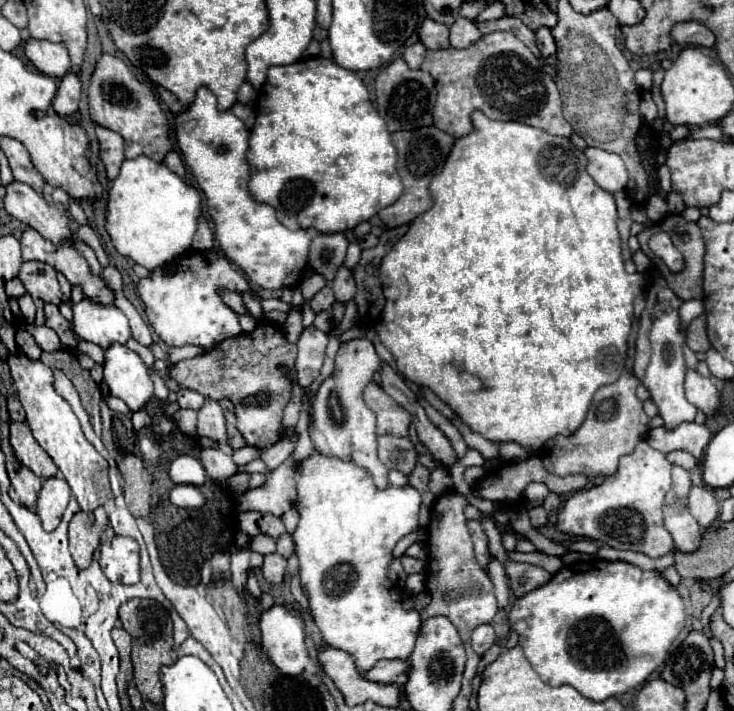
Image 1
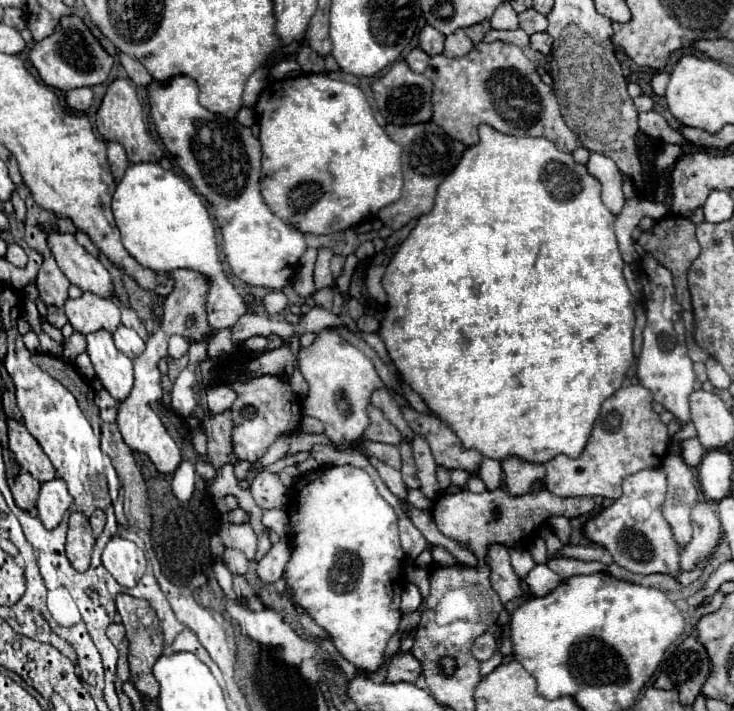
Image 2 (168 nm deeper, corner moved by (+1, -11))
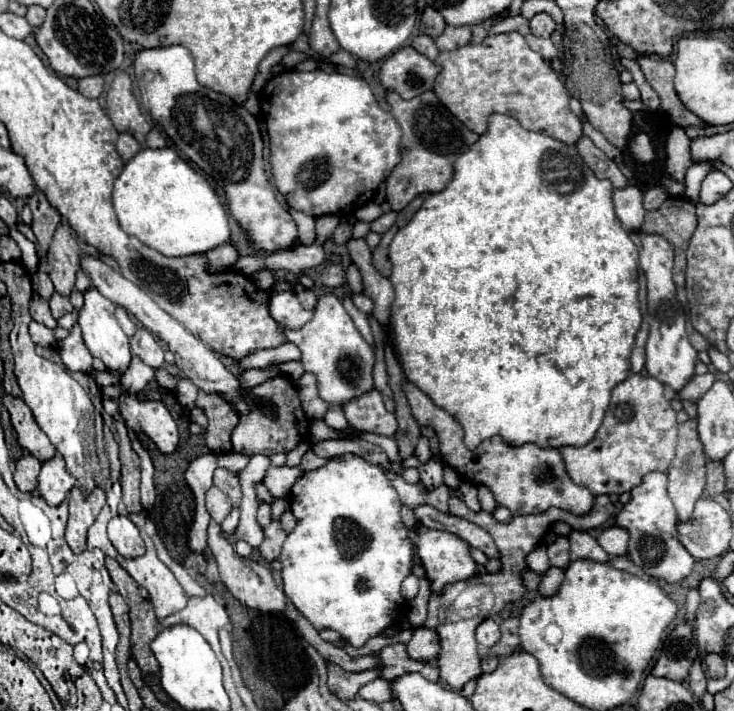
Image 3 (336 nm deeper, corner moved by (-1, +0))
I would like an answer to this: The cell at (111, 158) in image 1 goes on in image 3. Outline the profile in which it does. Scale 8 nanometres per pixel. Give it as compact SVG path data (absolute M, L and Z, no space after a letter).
M122 133L122 135L118 137L116 151L118 151L118 155L120 155L124 161L130 161L140 149L142 149L142 145L140 145L130 133Z

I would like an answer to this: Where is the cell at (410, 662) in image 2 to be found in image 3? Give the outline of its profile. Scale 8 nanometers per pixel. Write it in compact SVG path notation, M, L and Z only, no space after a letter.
M418 627L410 639L410 643L406 645L408 649L408 657L414 657L414 661L432 661L436 659L438 651L440 651L440 641L436 631L426 629L426 627Z

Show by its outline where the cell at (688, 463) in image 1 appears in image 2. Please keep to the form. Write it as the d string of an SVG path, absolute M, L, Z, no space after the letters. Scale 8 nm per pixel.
M696 438L682 440L682 456L688 466L698 466L704 454L706 454L706 450L702 448L702 444Z

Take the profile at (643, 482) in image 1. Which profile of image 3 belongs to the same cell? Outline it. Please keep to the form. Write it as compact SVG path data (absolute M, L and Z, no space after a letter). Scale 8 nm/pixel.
M648 473L646 477L642 477L642 485L636 485L630 491L630 501L620 511L616 511L614 523L622 525L622 529L630 533L628 557L638 567L642 567L648 575L656 579L676 583L692 571L694 557L678 541L678 531L676 531L678 517L666 493L666 481L668 481L666 473Z

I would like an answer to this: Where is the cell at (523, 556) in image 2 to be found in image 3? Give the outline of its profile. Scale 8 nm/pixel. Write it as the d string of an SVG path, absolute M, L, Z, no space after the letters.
M538 545L538 549L532 549L526 555L526 565L532 571L536 571L538 575L542 575L550 567L550 561L548 561L548 555L546 555L546 547L544 545Z

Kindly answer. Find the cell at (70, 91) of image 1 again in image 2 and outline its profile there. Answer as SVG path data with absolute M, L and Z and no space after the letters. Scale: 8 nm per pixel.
M76 88L76 90L70 90L68 96L68 106L78 110L78 112L86 112L90 106L92 106L92 100L94 100L94 94L90 88Z

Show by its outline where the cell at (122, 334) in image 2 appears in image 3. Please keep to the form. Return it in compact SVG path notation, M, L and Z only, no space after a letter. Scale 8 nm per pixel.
M144 327L136 329L136 333L130 337L130 349L132 349L132 353L136 357L140 357L150 367L158 369L164 363L162 347L154 339L154 335L148 329L144 329Z

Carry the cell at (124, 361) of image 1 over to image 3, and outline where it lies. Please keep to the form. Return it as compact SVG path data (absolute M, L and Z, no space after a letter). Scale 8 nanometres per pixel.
M88 289L84 293L84 307L78 315L78 325L82 327L82 337L84 337L88 351L92 353L92 357L102 359L102 363L106 365L108 371L124 373L130 367L132 353L130 353L130 345L128 345L128 335L120 329L120 325L114 317L114 309L116 309L116 305L110 299L100 295L96 289Z

